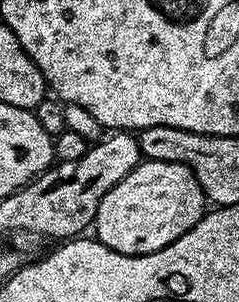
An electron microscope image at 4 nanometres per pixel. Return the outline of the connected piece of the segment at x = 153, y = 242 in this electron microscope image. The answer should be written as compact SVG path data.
M143 160L104 199L92 229L96 239L112 251L139 257L168 247L208 212L208 202L196 175L186 165Z

